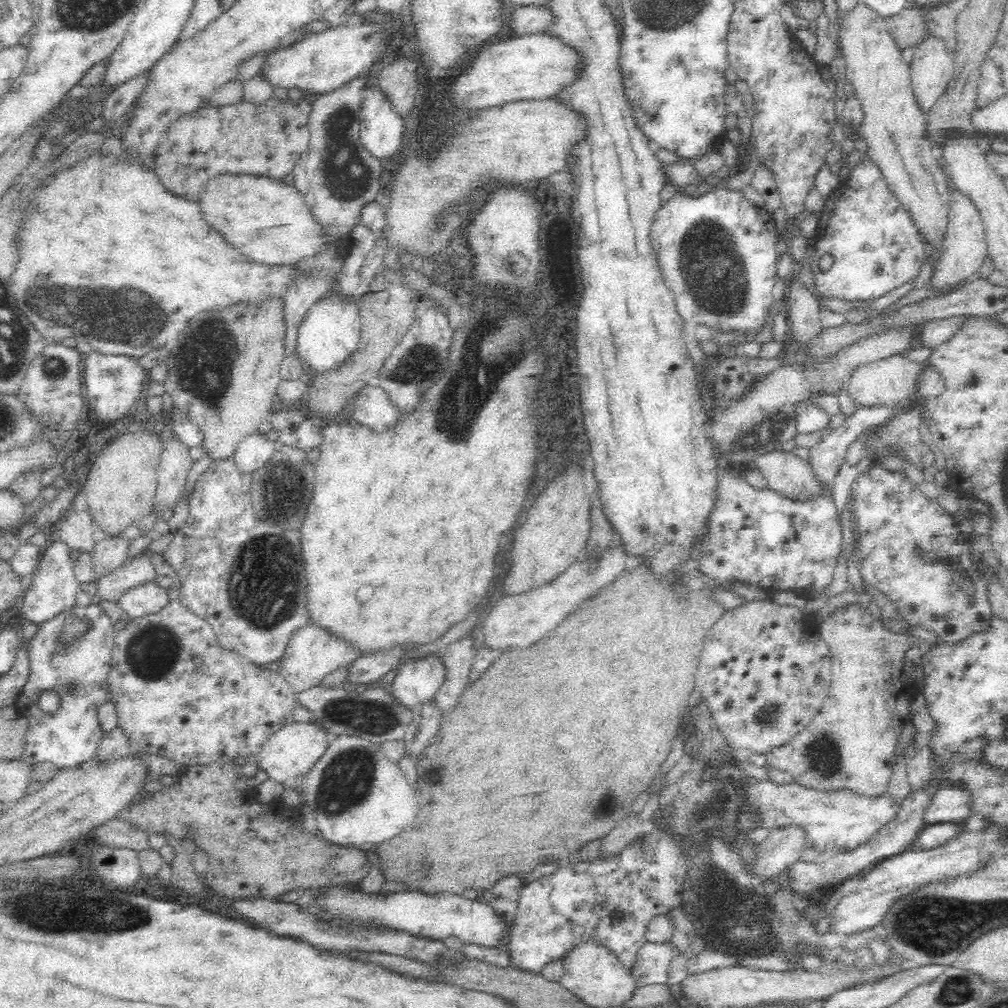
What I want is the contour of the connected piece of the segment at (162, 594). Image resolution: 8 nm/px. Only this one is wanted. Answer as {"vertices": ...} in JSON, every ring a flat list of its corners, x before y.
{"vertices":[[156,581,147,582,125,590,116,605,121,613,136,618,166,606,172,594,171,590,156,584]]}

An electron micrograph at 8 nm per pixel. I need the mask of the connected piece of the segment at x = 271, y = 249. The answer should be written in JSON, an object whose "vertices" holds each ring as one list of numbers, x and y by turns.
{"vertices":[[220,174,204,182,198,196,199,212,211,229,218,230,220,237,224,236,240,254,260,264,294,264,298,258,304,258,306,252,313,253,317,245,322,245,319,242,322,229,308,222,310,216,306,214,306,206,302,206,289,180,278,181,252,174]]}

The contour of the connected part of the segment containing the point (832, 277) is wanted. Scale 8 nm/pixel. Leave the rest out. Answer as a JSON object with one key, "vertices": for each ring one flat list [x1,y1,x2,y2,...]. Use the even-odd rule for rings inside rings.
{"vertices":[[864,160,855,166,846,178,848,186,839,187,831,193,824,203,817,227,815,250,811,260,816,288,824,298,838,298,848,302,870,303,909,278,916,277,925,259,926,250,922,243,923,236,917,228,914,217,903,206,897,195,888,187,886,178,878,165],[824,256,832,258,830,268,824,272,818,264]]}

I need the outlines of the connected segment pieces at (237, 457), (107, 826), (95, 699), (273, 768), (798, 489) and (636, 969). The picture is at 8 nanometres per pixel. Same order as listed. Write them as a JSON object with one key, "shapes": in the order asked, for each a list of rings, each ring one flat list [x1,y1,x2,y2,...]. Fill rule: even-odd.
{"shapes":[[[260,432,245,436,232,454,238,470,243,473,251,473,264,466,275,451,273,443,273,440,266,438]],[[112,818,95,826,91,835,102,845,116,848,129,848,136,852,151,850,149,834,136,830,123,820]],[[97,601,87,606,74,605,70,612,86,617,91,622,92,628,85,638,78,640,66,655,58,655,58,633,67,615,62,612,39,626,30,650,31,676,18,698,18,712,26,720,20,759,29,765,48,761,62,768,86,762,96,755,103,735,99,729,97,709,110,701,111,654,119,625,100,608],[68,682,79,684,78,690,66,692,65,685],[44,692,56,692,55,695,60,700,58,710,45,712,38,708,40,696]],[[314,720,307,722,294,721,292,724,284,726,276,734,270,736,264,748,258,753,258,766,268,772,268,779,275,783,289,785,298,775,307,772,326,754,333,740,338,736]],[[773,451,760,455,757,459,754,459,749,468,757,470,766,479,767,489,774,492,786,495,793,499,805,499,811,497,819,491,817,488,817,482,813,474,811,474,811,468,807,465,807,461,800,459,792,452,785,451]],[[670,942,644,943,638,949,636,962,629,968,635,984,666,983,675,954,676,949]]]}

